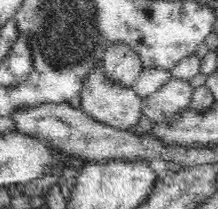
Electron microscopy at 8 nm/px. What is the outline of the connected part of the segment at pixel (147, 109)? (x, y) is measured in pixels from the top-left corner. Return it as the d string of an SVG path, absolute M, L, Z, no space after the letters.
M171 78L155 94L142 99L142 114L155 124L166 124L189 108L194 89L188 81Z

